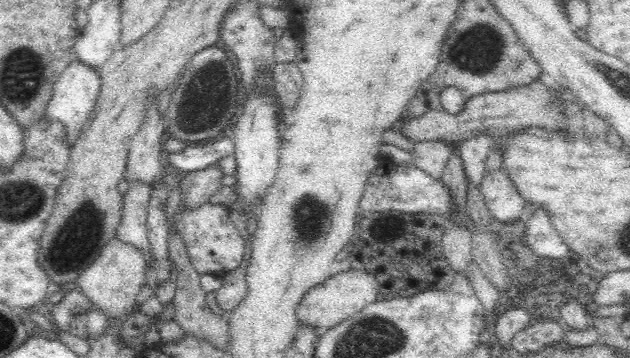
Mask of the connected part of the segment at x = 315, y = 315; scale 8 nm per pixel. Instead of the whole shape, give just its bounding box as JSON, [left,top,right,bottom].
[296,270,378,331]

